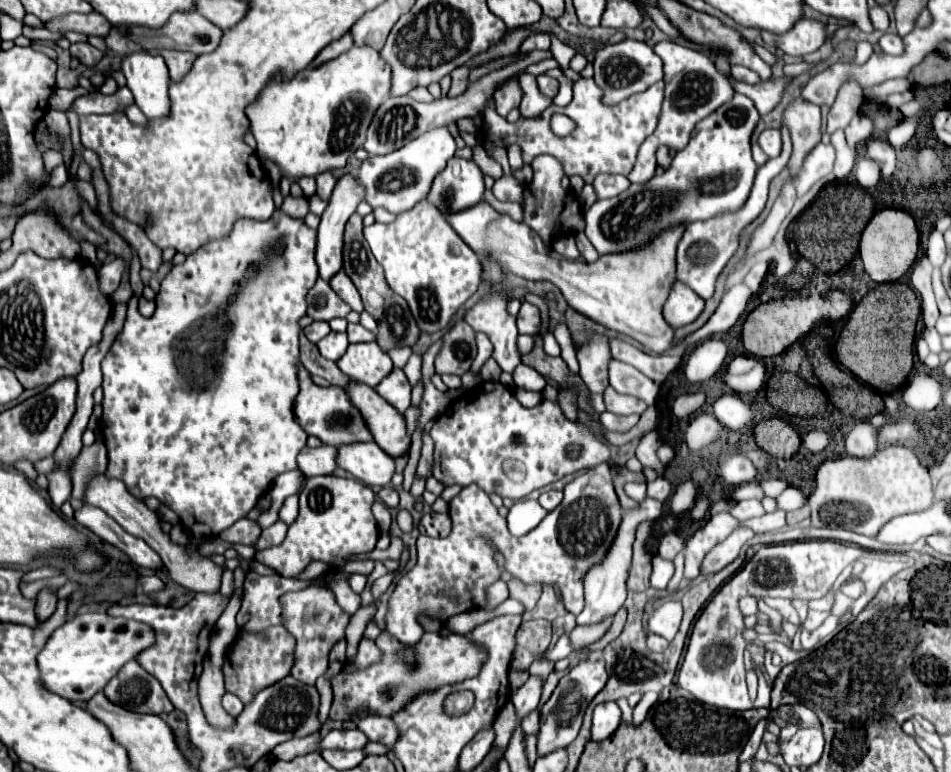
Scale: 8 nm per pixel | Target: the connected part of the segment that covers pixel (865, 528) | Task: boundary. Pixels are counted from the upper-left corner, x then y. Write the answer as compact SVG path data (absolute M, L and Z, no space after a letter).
M886 446L872 458L826 460L816 472L816 490L810 496L814 528L846 528L864 536L876 536L894 516L922 512L930 506L932 482L928 468L906 446Z

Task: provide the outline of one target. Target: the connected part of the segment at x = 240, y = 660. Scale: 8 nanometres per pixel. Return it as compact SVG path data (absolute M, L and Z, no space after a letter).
M282 626L268 630L266 636L240 634L234 640L234 644L226 650L224 662L226 690L236 694L244 704L250 704L260 690L274 686L276 682L290 676L290 670L294 666L294 648L296 648L294 636L288 634Z

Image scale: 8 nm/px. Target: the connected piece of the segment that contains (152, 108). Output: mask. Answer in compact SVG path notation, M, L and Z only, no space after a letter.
M134 52L122 60L122 72L134 94L136 106L148 120L168 118L170 114L170 76L164 58Z

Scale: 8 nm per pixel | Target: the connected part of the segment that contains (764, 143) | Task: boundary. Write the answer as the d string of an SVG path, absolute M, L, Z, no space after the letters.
M764 130L758 138L760 148L770 156L778 156L782 152L782 138L780 138L780 130Z

